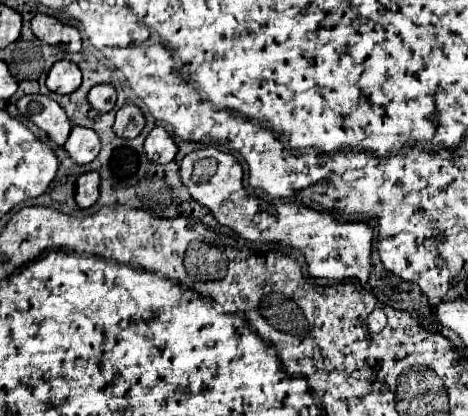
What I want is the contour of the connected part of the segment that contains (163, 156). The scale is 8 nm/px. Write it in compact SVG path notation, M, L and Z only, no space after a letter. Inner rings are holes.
M156 126L146 142L144 142L144 148L146 148L146 156L150 162L156 162L156 164L168 164L174 160L176 152L178 152L178 146L174 142L174 138L170 136L170 132L162 126Z

